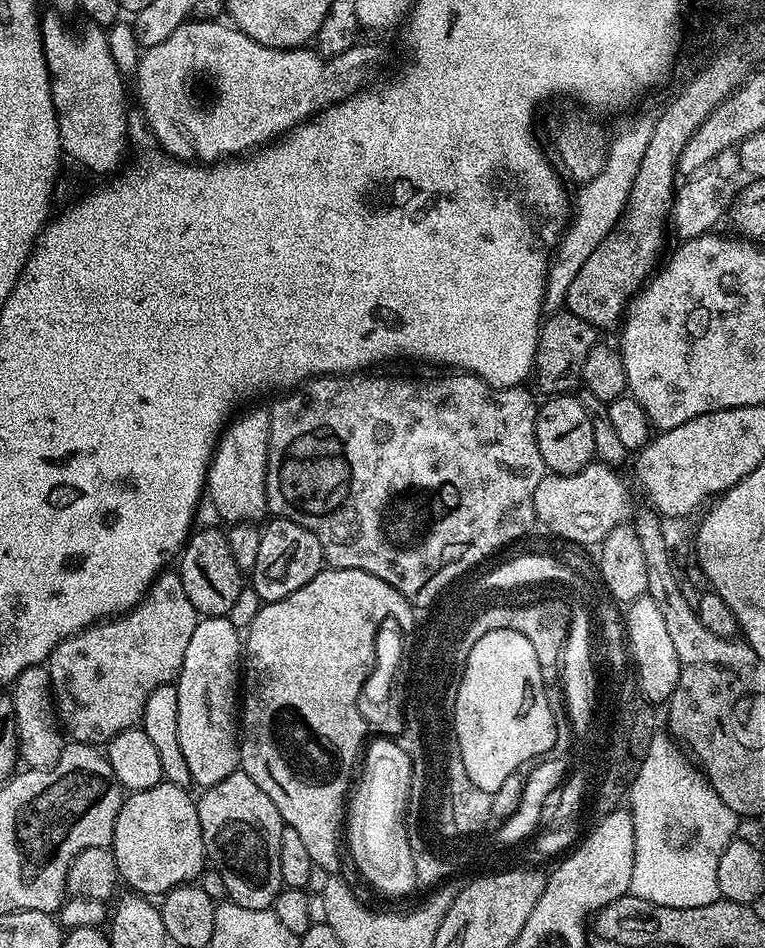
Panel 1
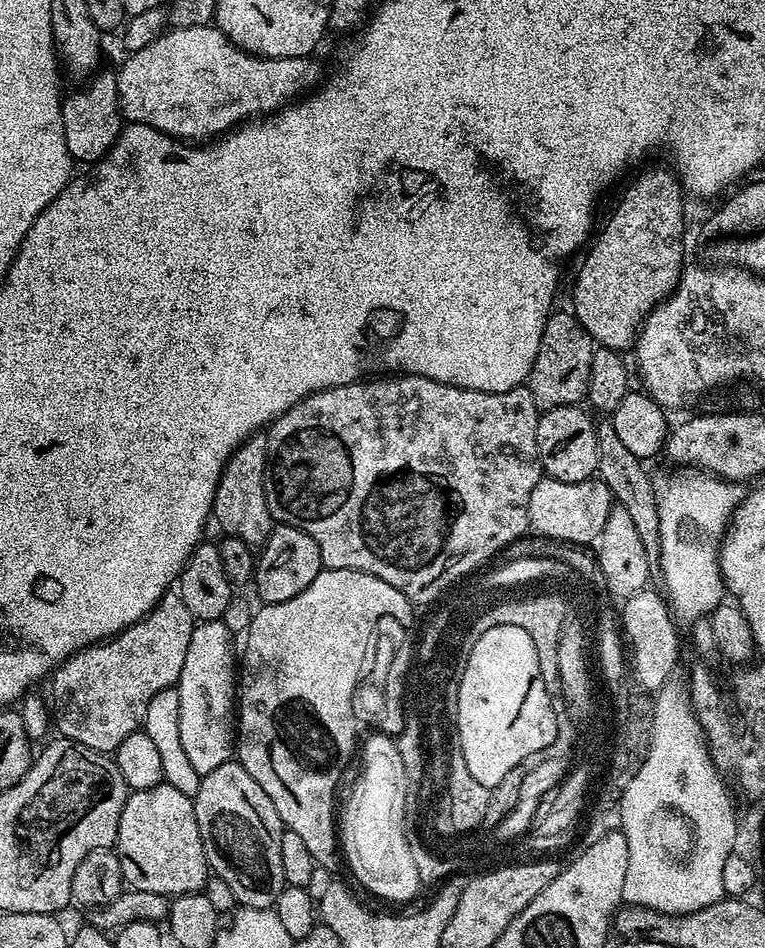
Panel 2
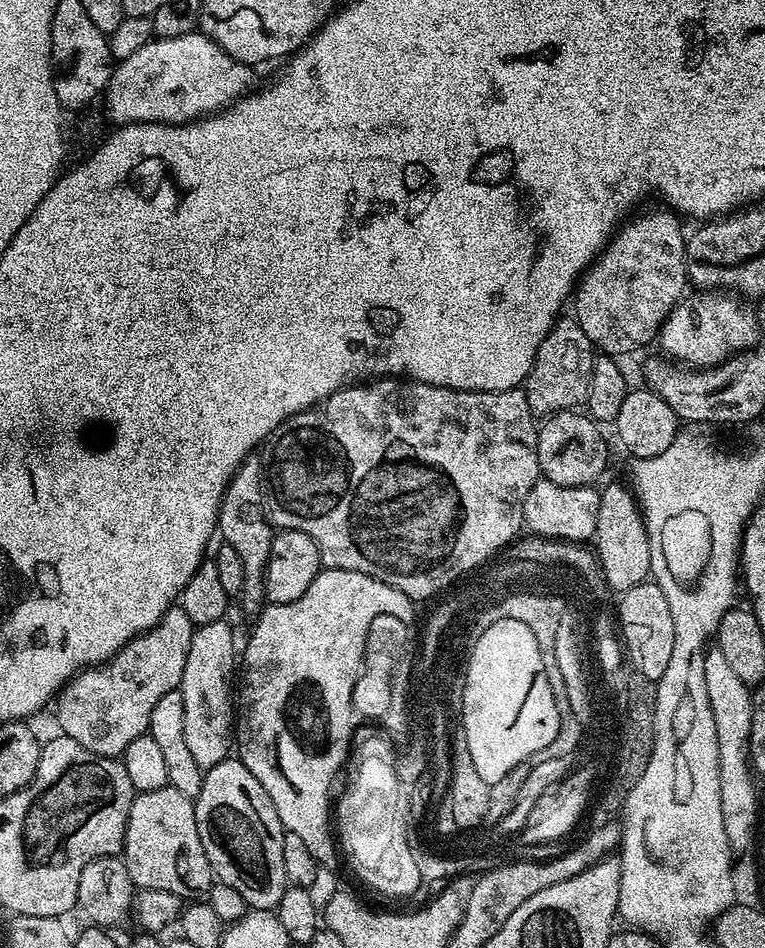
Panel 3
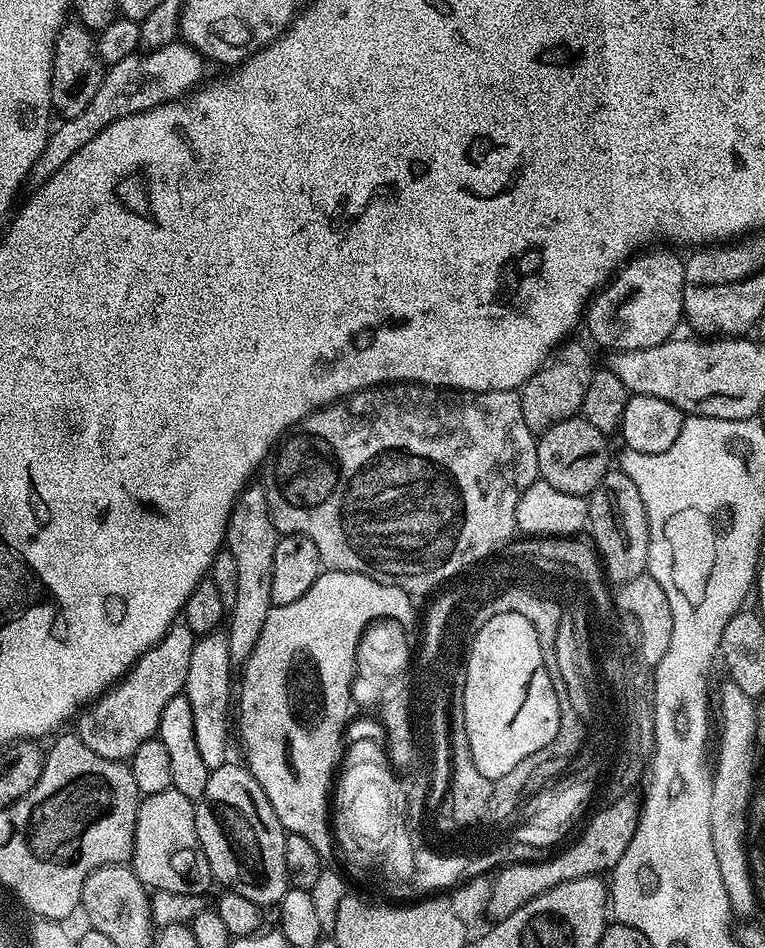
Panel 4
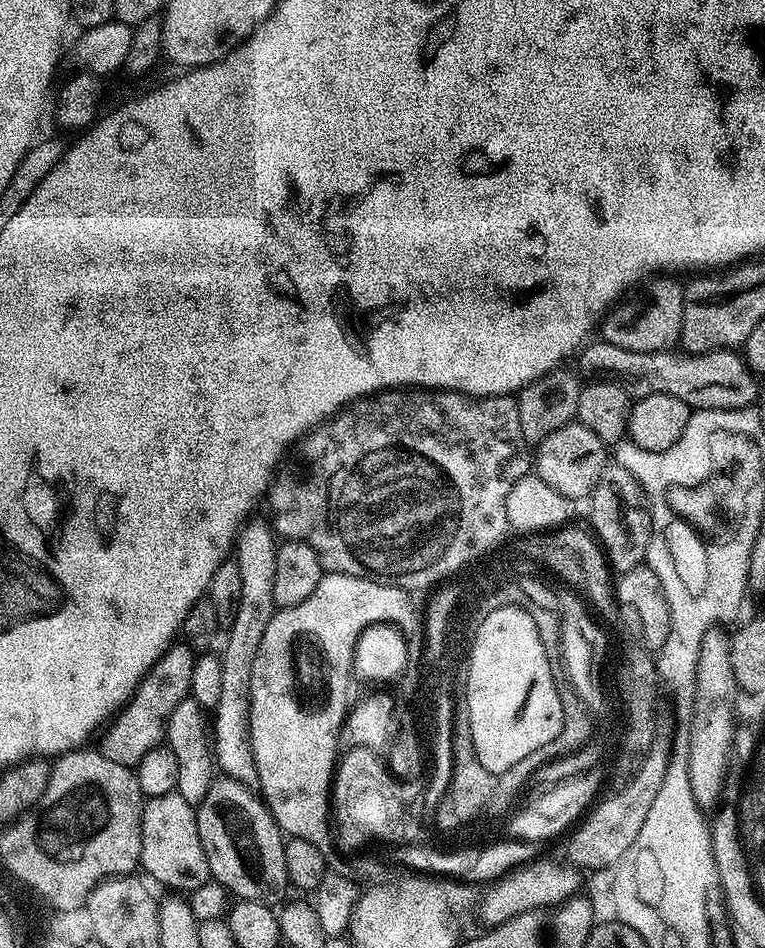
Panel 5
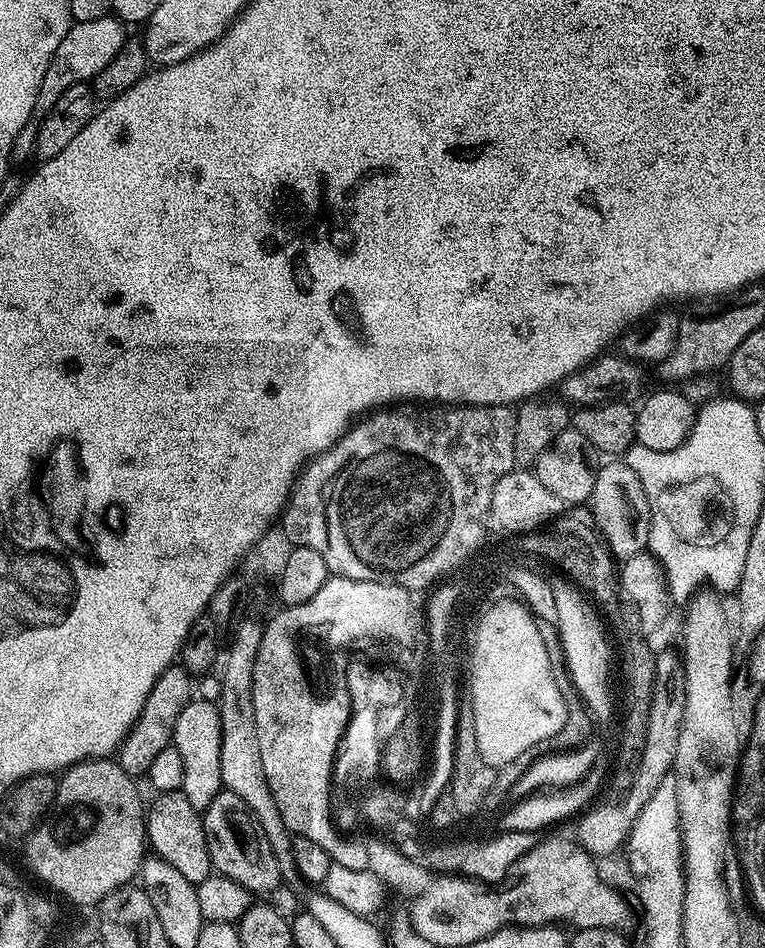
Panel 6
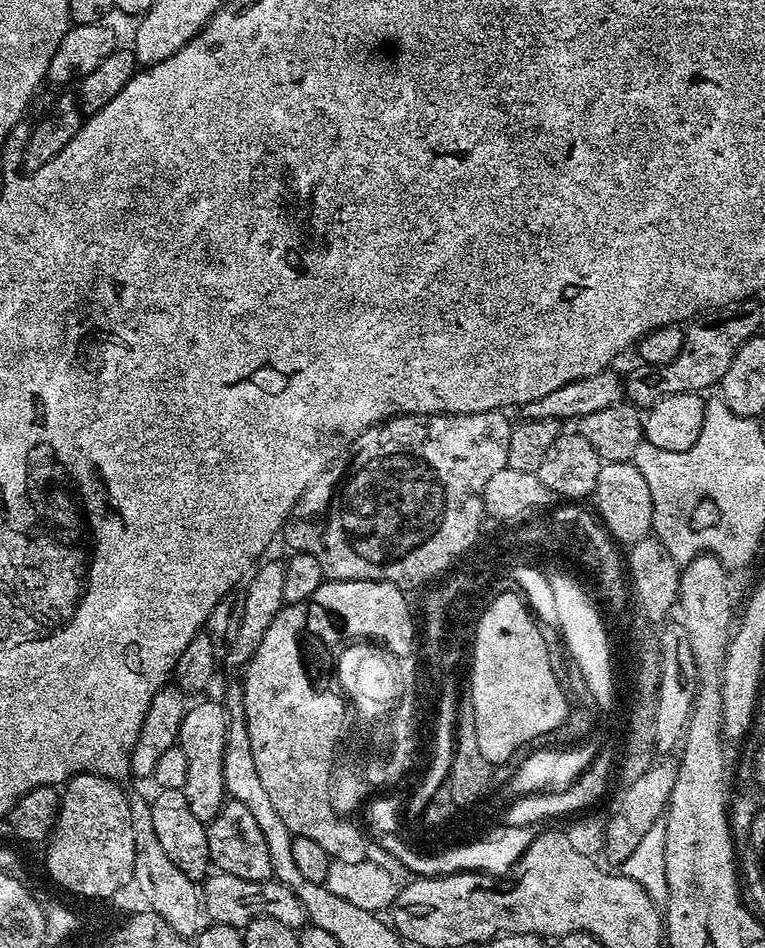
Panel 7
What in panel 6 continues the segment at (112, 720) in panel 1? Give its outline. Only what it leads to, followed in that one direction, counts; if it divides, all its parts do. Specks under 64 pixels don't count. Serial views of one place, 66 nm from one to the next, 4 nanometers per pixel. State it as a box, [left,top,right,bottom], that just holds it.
[118,666,194,778]

